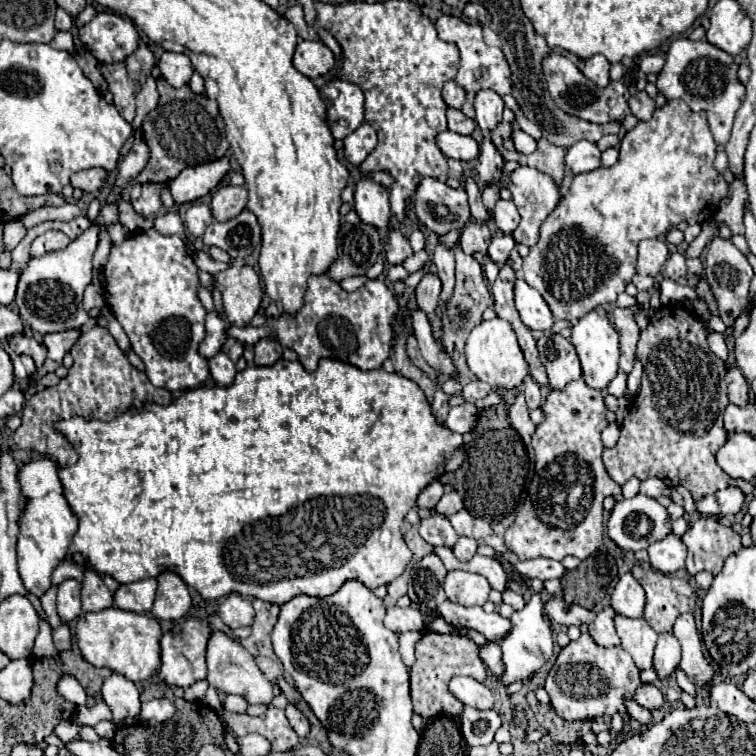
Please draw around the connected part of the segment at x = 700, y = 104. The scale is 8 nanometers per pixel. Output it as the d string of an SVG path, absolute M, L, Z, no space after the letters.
M678 38L670 44L670 50L666 54L666 66L658 74L656 86L666 96L666 100L682 98L694 112L706 110L710 130L716 142L726 144L728 132L732 132L732 120L740 110L746 92L736 76L736 70L738 70L736 60L724 50L708 44L706 40L694 42L690 38Z

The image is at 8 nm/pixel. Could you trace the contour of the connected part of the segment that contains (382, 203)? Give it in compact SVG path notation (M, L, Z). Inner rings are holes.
M362 178L356 184L354 210L358 212L362 222L376 228L386 228L390 224L388 198L390 198L390 192L382 184L374 184L370 178Z

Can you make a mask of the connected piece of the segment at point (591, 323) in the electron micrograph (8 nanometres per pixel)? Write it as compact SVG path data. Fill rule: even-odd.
M598 306L592 312L588 312L584 318L578 320L578 324L572 326L572 344L578 352L580 364L582 364L582 378L584 382L600 392L606 392L606 386L614 380L618 374L618 332L608 320L608 312Z

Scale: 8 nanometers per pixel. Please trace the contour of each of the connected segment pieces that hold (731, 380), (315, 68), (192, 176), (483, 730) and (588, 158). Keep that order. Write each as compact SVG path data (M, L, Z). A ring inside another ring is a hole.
M734 366L726 372L726 384L728 384L728 398L736 406L748 404L748 382L744 380L742 372Z
M300 40L294 52L294 66L308 78L324 76L334 66L334 54L322 42Z
M226 156L214 160L212 164L184 168L184 172L180 172L180 176L176 176L176 180L172 180L170 184L174 202L184 204L202 198L204 194L208 194L212 188L218 186L218 182L226 176L228 170L230 170L230 162Z
M466 706L460 716L460 730L470 746L490 744L494 732L500 728L500 716L496 710L476 710Z
M588 140L576 142L566 152L566 166L574 174L590 172L590 170L600 168L600 150L598 150L598 146L594 142L588 142Z

